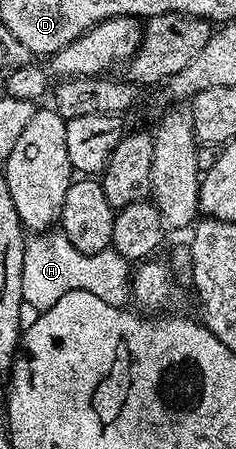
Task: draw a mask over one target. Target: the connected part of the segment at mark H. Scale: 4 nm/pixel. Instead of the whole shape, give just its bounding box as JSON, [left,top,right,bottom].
[22,228,130,311]

